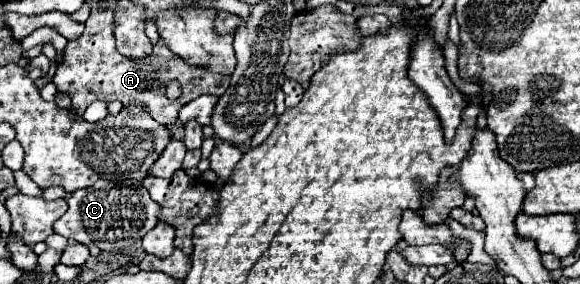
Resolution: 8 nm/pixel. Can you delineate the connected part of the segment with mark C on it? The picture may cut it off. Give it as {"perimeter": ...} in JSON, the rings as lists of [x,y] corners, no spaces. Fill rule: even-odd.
{"perimeter":[[[96,181],[92,187],[86,189],[78,189],[70,195],[68,199],[68,211],[54,223],[54,233],[66,237],[66,239],[74,239],[86,247],[96,245],[100,251],[106,253],[124,253],[130,247],[138,247],[142,237],[156,227],[156,223],[160,221],[160,205],[154,203],[148,197],[148,191],[140,185],[140,181]]]}

